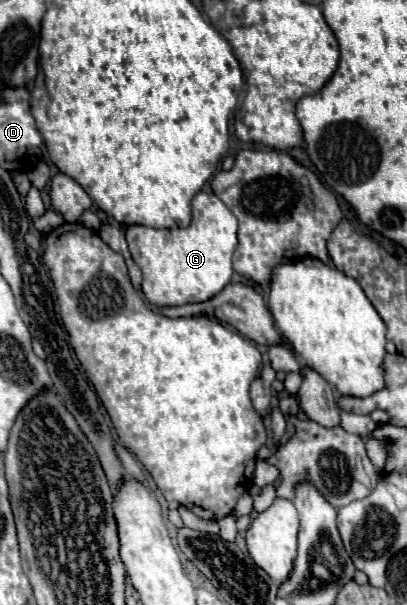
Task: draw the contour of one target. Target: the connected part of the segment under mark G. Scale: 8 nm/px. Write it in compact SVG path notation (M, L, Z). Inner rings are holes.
M210 192L192 198L192 220L186 228L156 230L130 226L126 240L130 254L144 272L144 296L154 306L182 306L210 300L232 280L232 254L236 248L236 216ZM142 258L142 264L140 264Z

